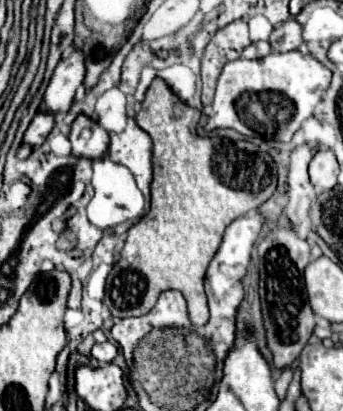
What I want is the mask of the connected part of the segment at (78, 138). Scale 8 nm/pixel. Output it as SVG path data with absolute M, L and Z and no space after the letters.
M78 116L70 132L72 156L96 160L108 152L108 134L86 116Z

